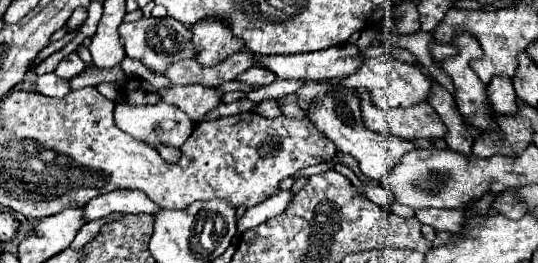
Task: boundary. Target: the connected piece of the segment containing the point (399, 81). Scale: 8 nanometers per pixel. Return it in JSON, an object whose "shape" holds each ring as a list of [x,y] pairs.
{"shape":[[[378,57],[378,59],[366,59],[364,65],[360,67],[360,71],[356,75],[350,75],[346,79],[340,81],[342,87],[362,87],[364,83],[362,81],[368,81],[368,91],[372,95],[372,101],[378,105],[378,107],[410,107],[410,105],[416,105],[420,101],[426,99],[428,95],[428,89],[430,89],[430,81],[428,77],[414,65],[410,63],[400,63],[396,59],[390,59],[390,57]]]}

